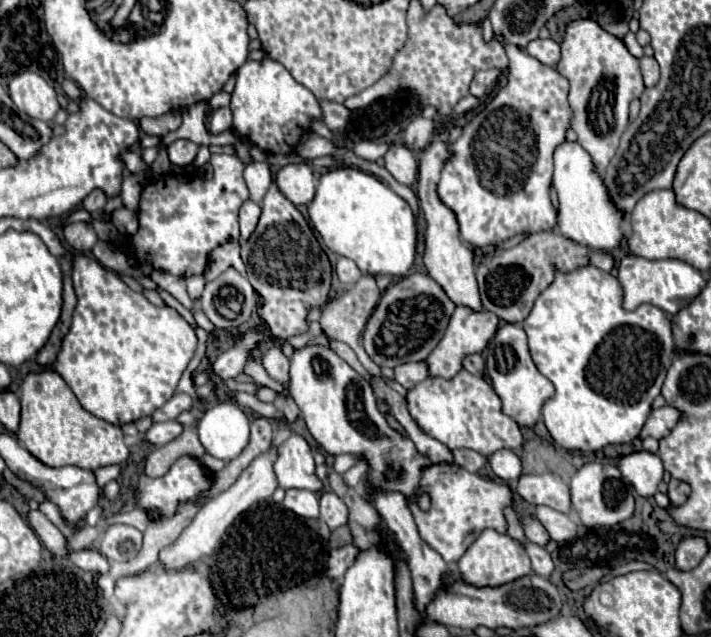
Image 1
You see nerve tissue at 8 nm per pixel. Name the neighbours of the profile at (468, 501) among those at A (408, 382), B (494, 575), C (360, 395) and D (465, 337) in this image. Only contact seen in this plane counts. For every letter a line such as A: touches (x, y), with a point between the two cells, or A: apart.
A: apart
B: touches (477, 537)
C: touches (418, 481)
D: apart

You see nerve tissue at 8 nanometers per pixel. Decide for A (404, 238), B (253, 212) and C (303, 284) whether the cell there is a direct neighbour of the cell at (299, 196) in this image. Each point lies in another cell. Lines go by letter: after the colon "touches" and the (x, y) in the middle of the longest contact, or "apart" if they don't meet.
A: touches (315, 190)
B: apart
C: touches (284, 194)

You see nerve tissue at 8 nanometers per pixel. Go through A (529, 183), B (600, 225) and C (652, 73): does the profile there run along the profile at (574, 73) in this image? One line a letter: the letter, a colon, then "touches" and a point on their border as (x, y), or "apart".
A: touches (568, 93)
B: touches (591, 157)
C: touches (641, 74)

